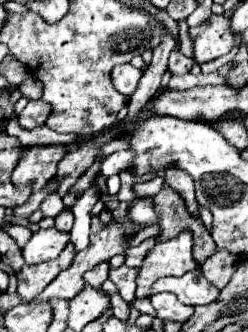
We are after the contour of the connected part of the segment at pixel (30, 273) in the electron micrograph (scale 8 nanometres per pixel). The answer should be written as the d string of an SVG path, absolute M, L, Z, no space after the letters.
M69 243L57 259L45 261L45 263L39 263L33 267L23 267L17 273L17 279L19 279L17 293L21 295L21 299L27 303L33 301L33 297L37 297L63 269L67 269L71 265L73 257L75 257L75 249L73 249L73 243Z

